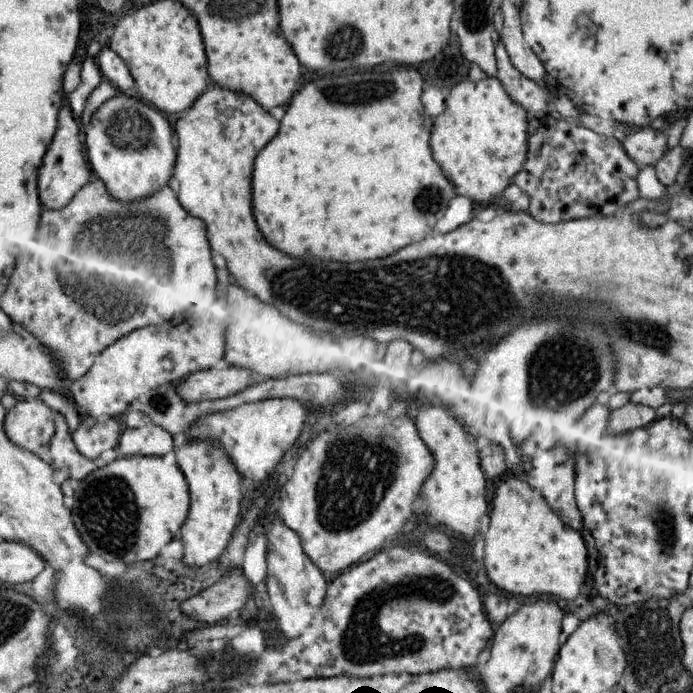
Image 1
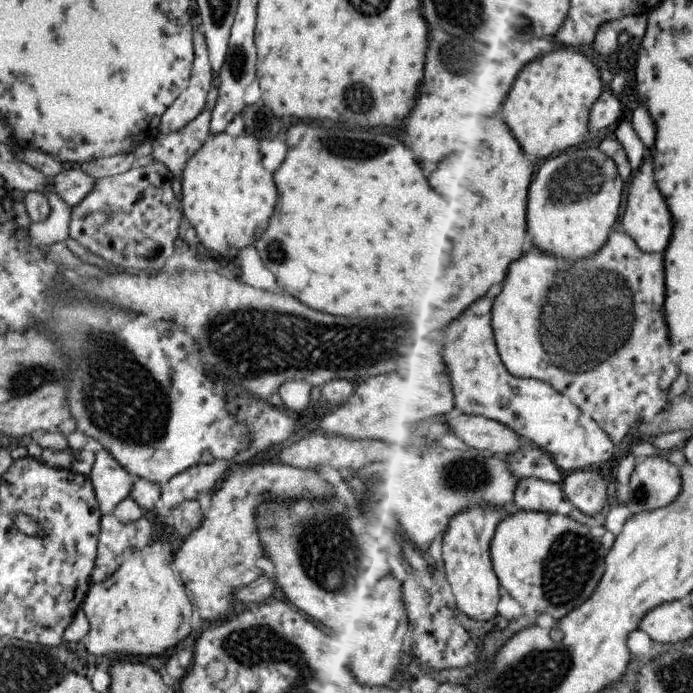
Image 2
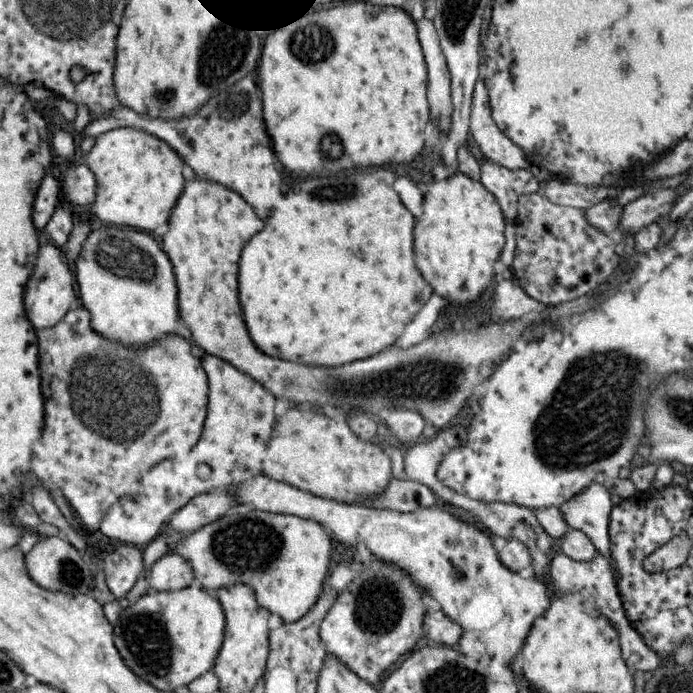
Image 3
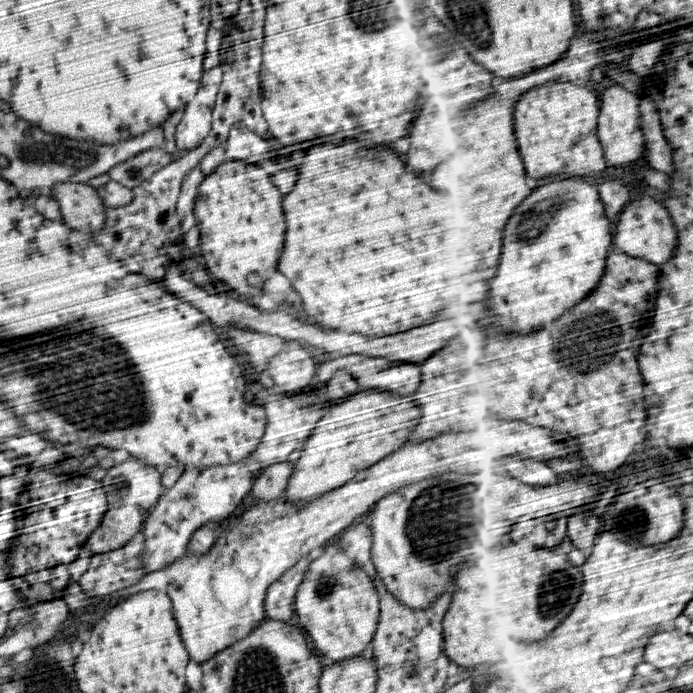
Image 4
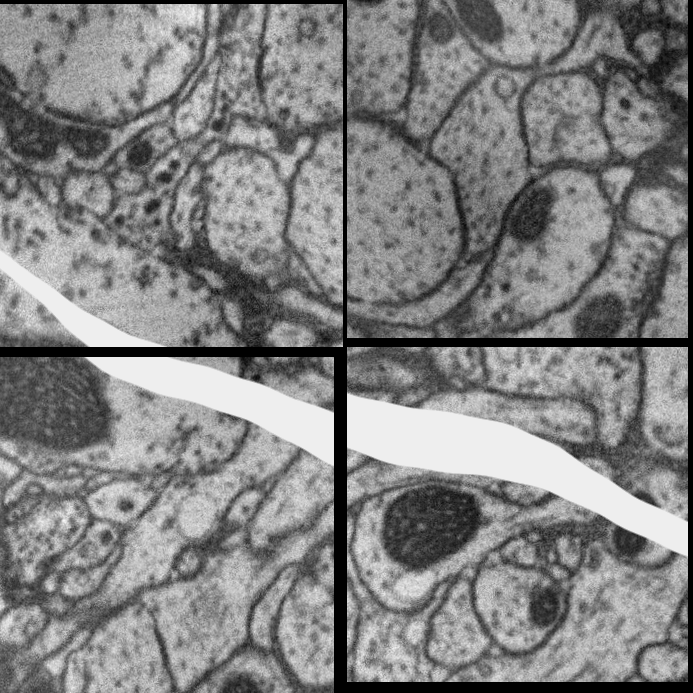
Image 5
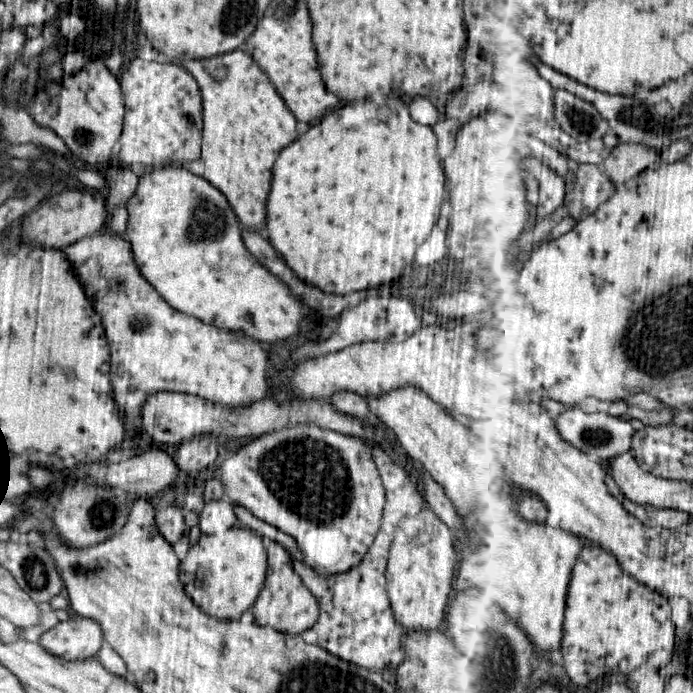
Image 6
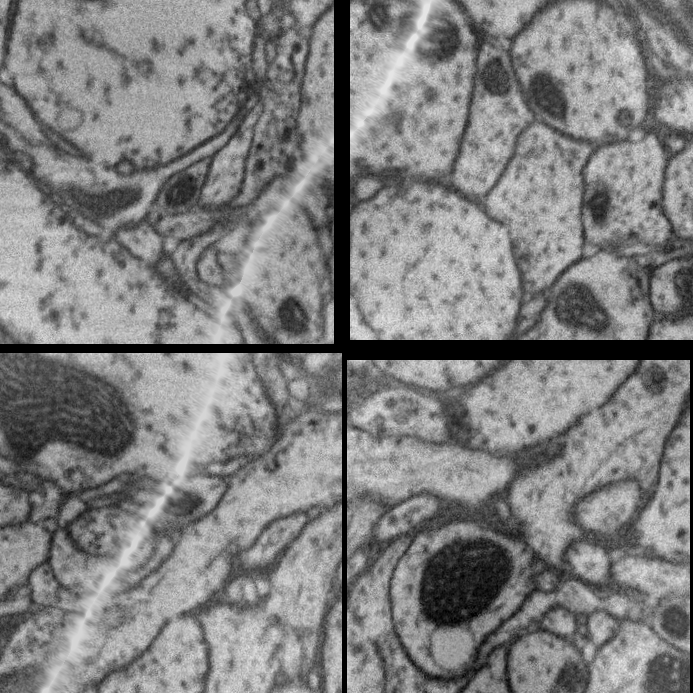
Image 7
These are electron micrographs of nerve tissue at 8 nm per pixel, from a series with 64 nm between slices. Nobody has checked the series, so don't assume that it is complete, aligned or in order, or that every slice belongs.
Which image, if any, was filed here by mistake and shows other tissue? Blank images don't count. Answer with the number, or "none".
none

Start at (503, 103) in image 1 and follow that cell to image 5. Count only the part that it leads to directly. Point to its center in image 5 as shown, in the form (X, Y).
(247, 204)

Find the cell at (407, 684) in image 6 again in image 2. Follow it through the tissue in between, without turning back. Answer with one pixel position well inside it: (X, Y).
(372, 641)

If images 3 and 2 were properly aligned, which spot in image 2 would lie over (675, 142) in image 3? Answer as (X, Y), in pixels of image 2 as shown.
(9, 116)

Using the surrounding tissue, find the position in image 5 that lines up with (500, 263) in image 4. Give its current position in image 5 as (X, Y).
(503, 246)

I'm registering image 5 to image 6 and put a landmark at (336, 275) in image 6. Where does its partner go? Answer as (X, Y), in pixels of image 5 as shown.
(402, 292)

